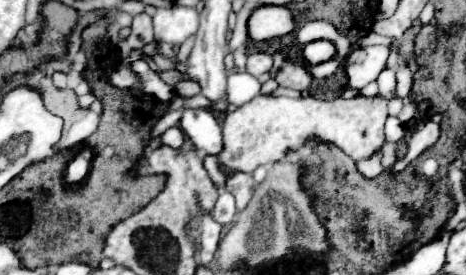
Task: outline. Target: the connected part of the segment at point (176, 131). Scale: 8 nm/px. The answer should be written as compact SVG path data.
M171 127L163 137L161 137L161 143L171 147L171 149L181 149L185 147L185 135L181 133L179 127Z

